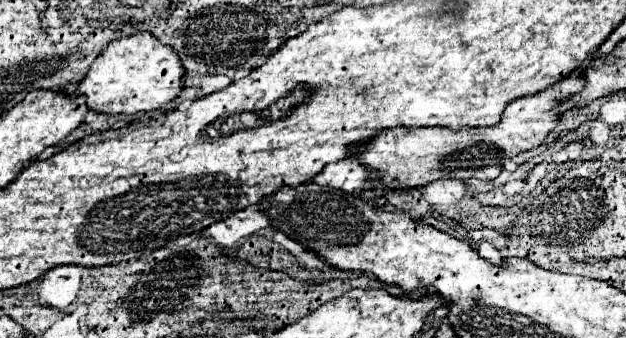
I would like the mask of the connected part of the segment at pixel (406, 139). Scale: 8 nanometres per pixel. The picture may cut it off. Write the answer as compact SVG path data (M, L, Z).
M578 72L572 78L564 78L540 94L514 100L504 110L500 124L490 128L468 128L460 132L448 128L382 130L374 140L366 144L366 148L360 154L356 154L356 158L360 158L362 164L368 164L368 168L382 172L384 186L398 180L404 190L420 188L446 178L494 180L502 172L502 162L506 158L514 158L524 150L538 148L546 140L546 136L560 122L558 108L564 104L564 100L578 94L584 88L584 84L586 82L582 78L582 72Z

